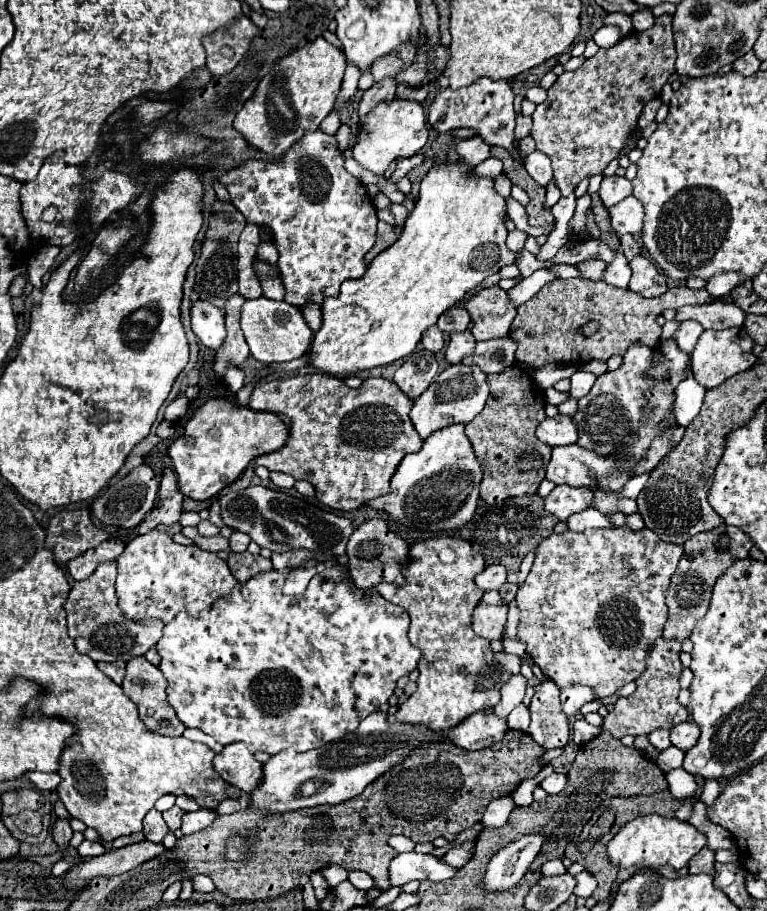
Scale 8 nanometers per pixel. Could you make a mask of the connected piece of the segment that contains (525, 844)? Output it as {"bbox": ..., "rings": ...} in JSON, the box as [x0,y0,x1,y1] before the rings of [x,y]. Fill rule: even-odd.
{"bbox":[483,831,545,893],"rings":[[[537,831],[523,835],[521,839],[501,847],[487,863],[483,889],[487,893],[497,893],[517,887],[517,883],[527,873],[531,861],[537,857],[543,843],[545,843],[545,835]]]}

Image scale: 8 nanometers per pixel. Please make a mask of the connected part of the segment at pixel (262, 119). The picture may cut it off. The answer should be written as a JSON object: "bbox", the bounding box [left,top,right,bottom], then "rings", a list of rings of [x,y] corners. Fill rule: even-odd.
{"bbox":[233,37,347,153],"rings":[[[317,37],[309,45],[295,49],[279,59],[257,85],[253,97],[243,103],[235,115],[233,127],[247,139],[249,145],[263,153],[285,153],[305,131],[315,131],[323,117],[333,109],[335,97],[341,89],[347,59],[343,51],[323,37]]]}

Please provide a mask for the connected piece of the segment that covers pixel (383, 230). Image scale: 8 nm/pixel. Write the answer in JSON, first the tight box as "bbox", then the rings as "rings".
{"bbox":[365,221,397,265],"rings":[[[379,221],[379,225],[377,225],[377,241],[375,241],[375,245],[371,247],[371,251],[365,255],[365,263],[369,265],[369,263],[371,263],[383,249],[387,249],[393,241],[397,241],[395,229],[393,229],[389,223]]]}

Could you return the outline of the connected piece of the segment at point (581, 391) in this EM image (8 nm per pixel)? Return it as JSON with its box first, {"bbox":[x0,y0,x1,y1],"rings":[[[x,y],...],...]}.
{"bbox":[569,369,595,399],"rings":[[[577,369],[571,377],[569,377],[569,381],[571,381],[571,391],[569,391],[569,395],[573,397],[573,399],[581,399],[591,387],[593,387],[593,383],[595,383],[595,375],[593,373],[587,373],[587,371],[583,371],[583,369]]]}

